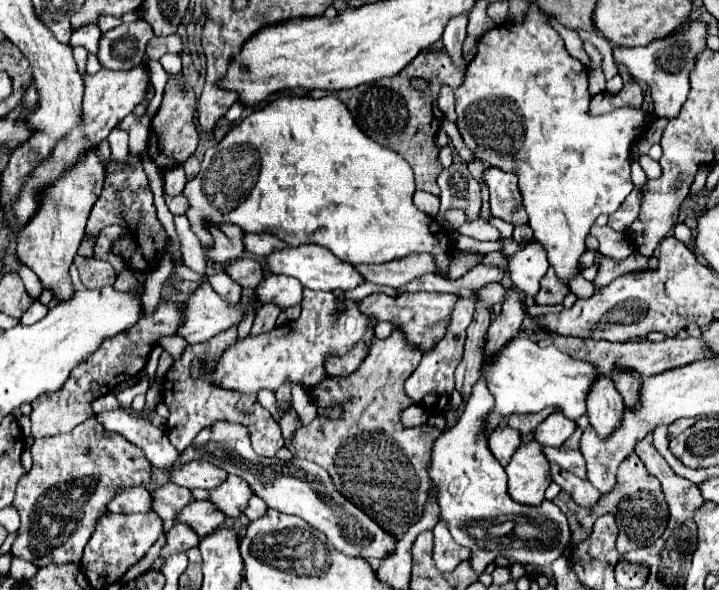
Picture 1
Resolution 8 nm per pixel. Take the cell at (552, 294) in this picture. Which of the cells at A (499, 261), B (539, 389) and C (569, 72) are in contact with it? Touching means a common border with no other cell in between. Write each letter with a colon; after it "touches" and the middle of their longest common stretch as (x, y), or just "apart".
A: apart
B: apart
C: touches (555, 273)

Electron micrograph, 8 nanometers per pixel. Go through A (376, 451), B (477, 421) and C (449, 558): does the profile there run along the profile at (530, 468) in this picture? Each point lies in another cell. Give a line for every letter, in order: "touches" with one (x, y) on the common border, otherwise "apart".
A: apart
B: touches (513, 498)
C: apart

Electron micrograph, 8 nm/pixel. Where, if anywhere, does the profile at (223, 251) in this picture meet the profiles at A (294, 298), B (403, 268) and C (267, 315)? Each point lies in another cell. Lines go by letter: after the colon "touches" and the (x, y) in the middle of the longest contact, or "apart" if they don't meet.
A: apart
B: apart
C: apart

